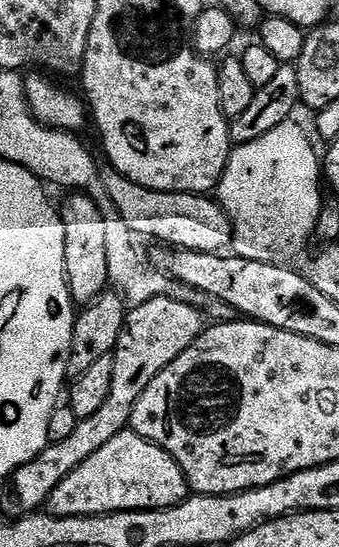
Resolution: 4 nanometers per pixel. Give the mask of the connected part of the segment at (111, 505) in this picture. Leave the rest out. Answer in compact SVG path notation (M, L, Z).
M125 430L114 434L102 450L94 450L86 462L79 464L50 494L46 508L53 516L62 518L74 518L75 516L101 516L111 512L137 512L138 510L158 510L159 508L173 508L175 504L181 504L188 499L190 489L188 479L182 474L178 462L170 458L166 450L154 446L146 438L142 438L137 432Z

